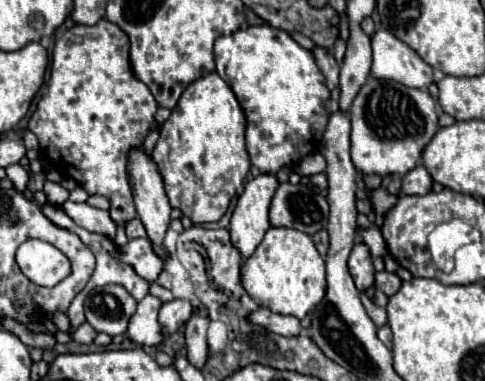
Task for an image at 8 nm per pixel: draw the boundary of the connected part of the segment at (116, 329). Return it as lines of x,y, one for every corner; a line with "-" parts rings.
108,284
94,288
84,302
86,320
96,332
118,336
126,332
128,320
136,310
136,300
124,286

